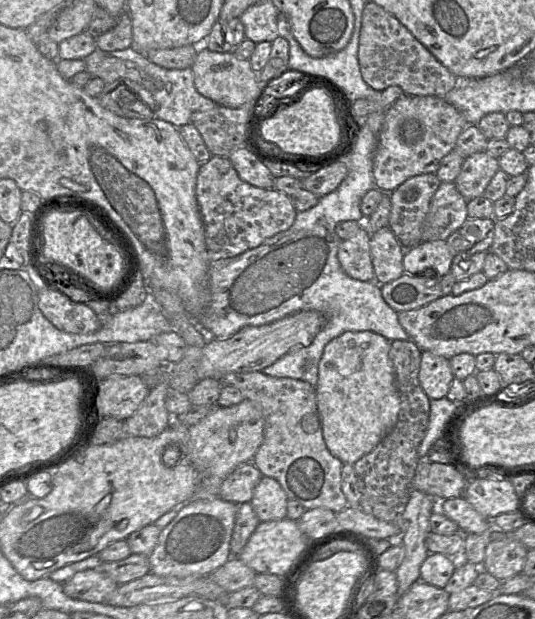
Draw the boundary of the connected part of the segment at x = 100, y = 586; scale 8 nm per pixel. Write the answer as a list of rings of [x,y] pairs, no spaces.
[[[96,569],[77,572],[65,583],[63,590],[72,599],[105,603],[118,584],[106,573]]]

